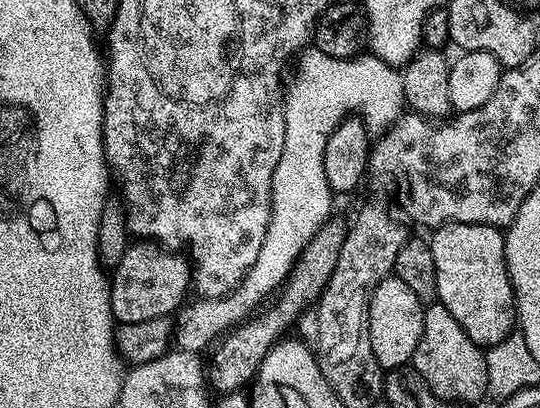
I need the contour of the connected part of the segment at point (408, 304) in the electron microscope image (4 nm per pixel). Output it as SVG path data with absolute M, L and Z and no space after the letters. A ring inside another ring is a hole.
M396 276L386 277L374 288L368 307L368 335L372 339L372 355L383 370L401 369L414 359L416 343L424 331L424 303Z

